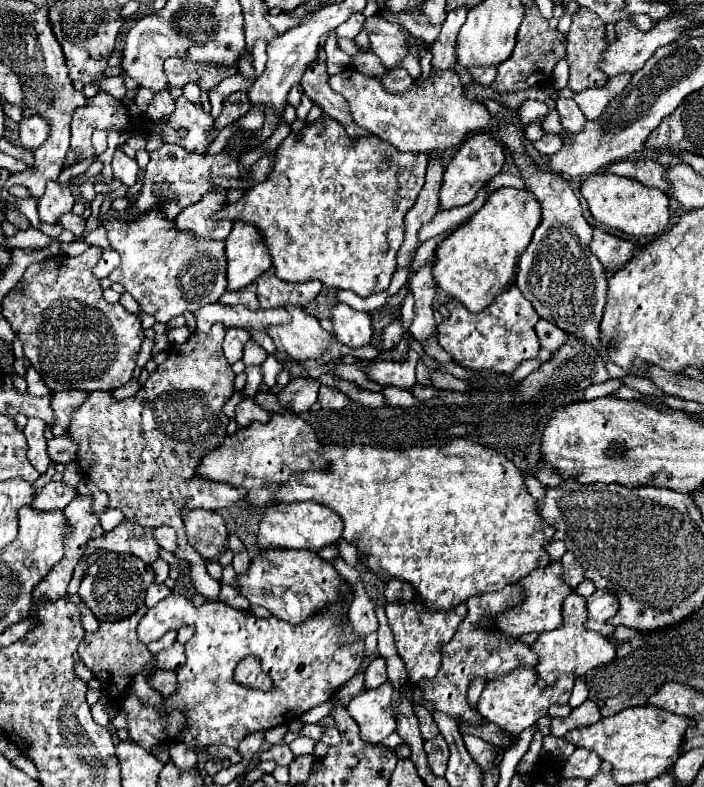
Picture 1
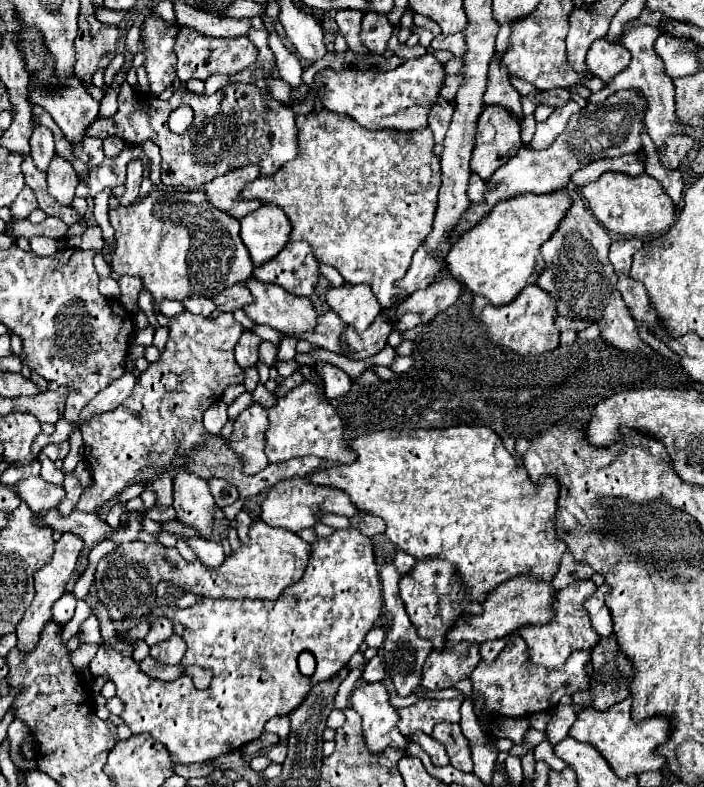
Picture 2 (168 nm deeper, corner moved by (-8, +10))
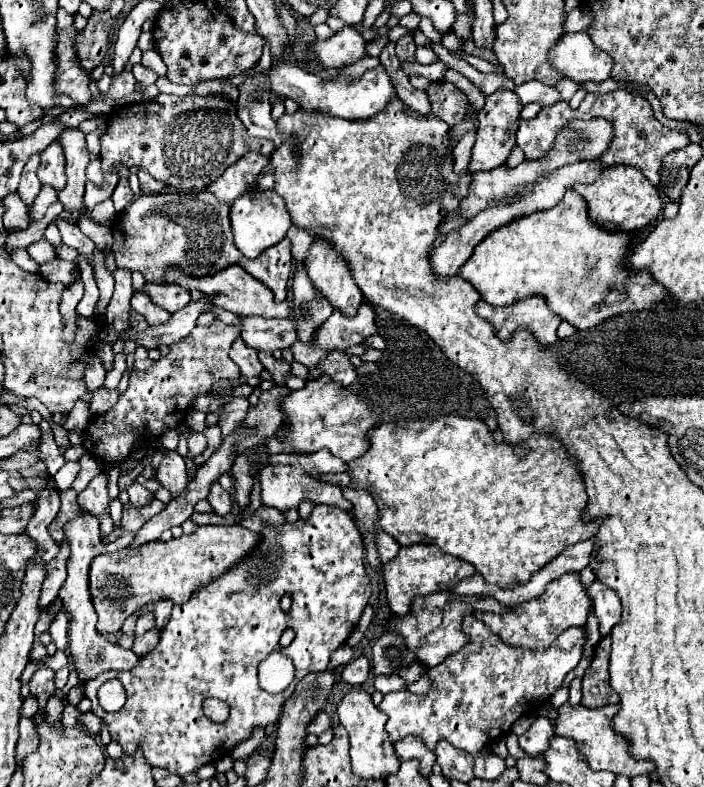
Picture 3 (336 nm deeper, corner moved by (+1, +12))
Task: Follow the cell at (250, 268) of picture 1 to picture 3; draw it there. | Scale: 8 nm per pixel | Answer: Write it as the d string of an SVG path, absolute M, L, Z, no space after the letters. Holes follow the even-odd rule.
M250 192L248 196L240 196L230 210L230 224L232 224L232 234L234 234L234 244L246 258L260 256L262 250L278 244L284 236L286 230L292 226L290 216L286 212L284 200L274 192Z

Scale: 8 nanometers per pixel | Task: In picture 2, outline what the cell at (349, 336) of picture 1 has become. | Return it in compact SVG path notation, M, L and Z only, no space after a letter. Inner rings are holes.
M345 282L343 286L329 286L325 298L331 310L355 330L367 330L381 312L381 306L371 288L363 284Z

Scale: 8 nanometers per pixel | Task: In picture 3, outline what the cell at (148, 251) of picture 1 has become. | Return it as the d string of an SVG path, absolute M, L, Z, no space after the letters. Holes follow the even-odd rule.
M208 190L198 194L140 194L124 212L116 214L112 222L112 252L116 256L116 264L118 268L142 272L146 282L154 284L168 284L166 274L170 266L178 266L188 276L212 276L232 264L238 264L242 252L234 246L228 212L230 208L226 208L226 204L218 204L216 196Z

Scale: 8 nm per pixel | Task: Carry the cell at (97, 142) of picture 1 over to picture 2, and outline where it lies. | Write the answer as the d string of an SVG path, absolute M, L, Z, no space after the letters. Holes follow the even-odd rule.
M111 136L103 140L104 154L107 157L117 156L125 147L125 143L121 138Z

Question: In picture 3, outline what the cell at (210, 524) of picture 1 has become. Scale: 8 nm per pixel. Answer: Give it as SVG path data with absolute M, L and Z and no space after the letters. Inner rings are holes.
M164 452L164 458L158 466L156 472L156 480L172 492L172 500L176 500L178 496L182 496L188 488L188 470L186 470L186 462L178 452Z

